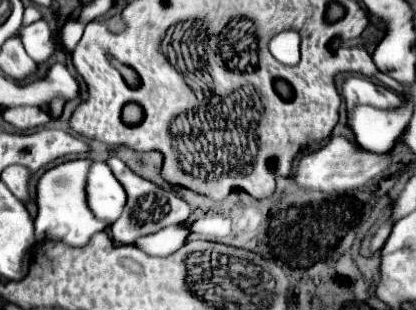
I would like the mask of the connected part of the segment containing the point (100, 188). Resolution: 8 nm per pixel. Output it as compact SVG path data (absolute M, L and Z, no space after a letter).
M93 162L87 176L87 204L91 212L109 224L117 220L121 214L121 208L125 206L125 190L117 182L117 178L109 172L109 166L105 162Z

